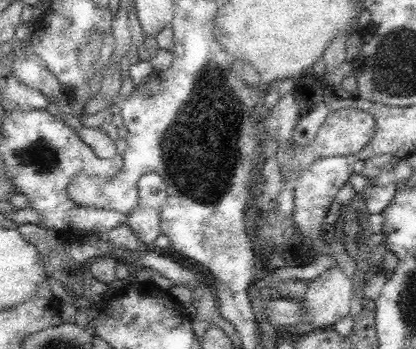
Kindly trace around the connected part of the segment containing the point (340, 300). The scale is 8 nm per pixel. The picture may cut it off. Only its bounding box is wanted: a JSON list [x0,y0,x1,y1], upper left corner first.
[302,266,353,328]

